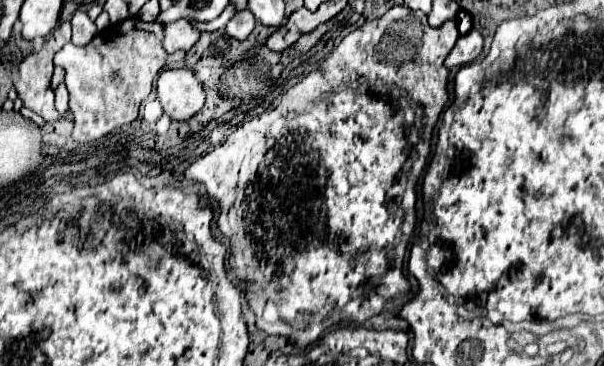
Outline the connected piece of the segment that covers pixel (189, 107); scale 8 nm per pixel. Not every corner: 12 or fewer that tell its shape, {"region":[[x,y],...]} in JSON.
{"region":[[188,68],[164,70],[158,98],[172,120],[202,110],[204,88]]}

